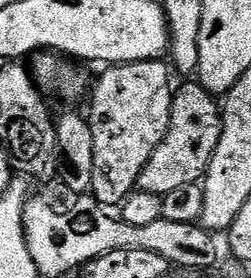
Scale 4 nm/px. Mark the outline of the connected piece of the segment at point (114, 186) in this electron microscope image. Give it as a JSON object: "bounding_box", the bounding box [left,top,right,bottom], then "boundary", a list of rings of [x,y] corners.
{"bounding_box":[89,59,175,209],"boundary":[[[162,59],[110,65],[103,71],[106,72],[95,83],[93,80],[89,96],[92,153],[96,153],[89,194],[93,202],[114,209],[136,190],[144,165],[148,165],[152,153],[164,141],[172,117],[175,88],[170,87],[171,68]]]}

